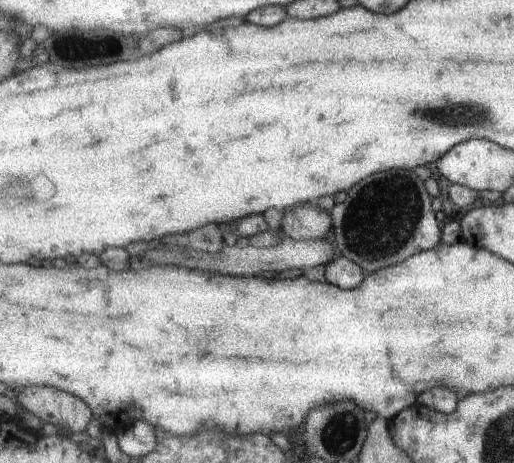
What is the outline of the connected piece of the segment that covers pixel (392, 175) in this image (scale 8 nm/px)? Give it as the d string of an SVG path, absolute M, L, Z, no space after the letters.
M416 169L389 170L379 172L349 190L345 202L334 205L330 212L334 219L333 234L338 242L339 253L360 264L366 274L373 274L379 268L399 264L414 254L434 249L442 241L443 229L433 210L433 197L425 188L425 181Z

